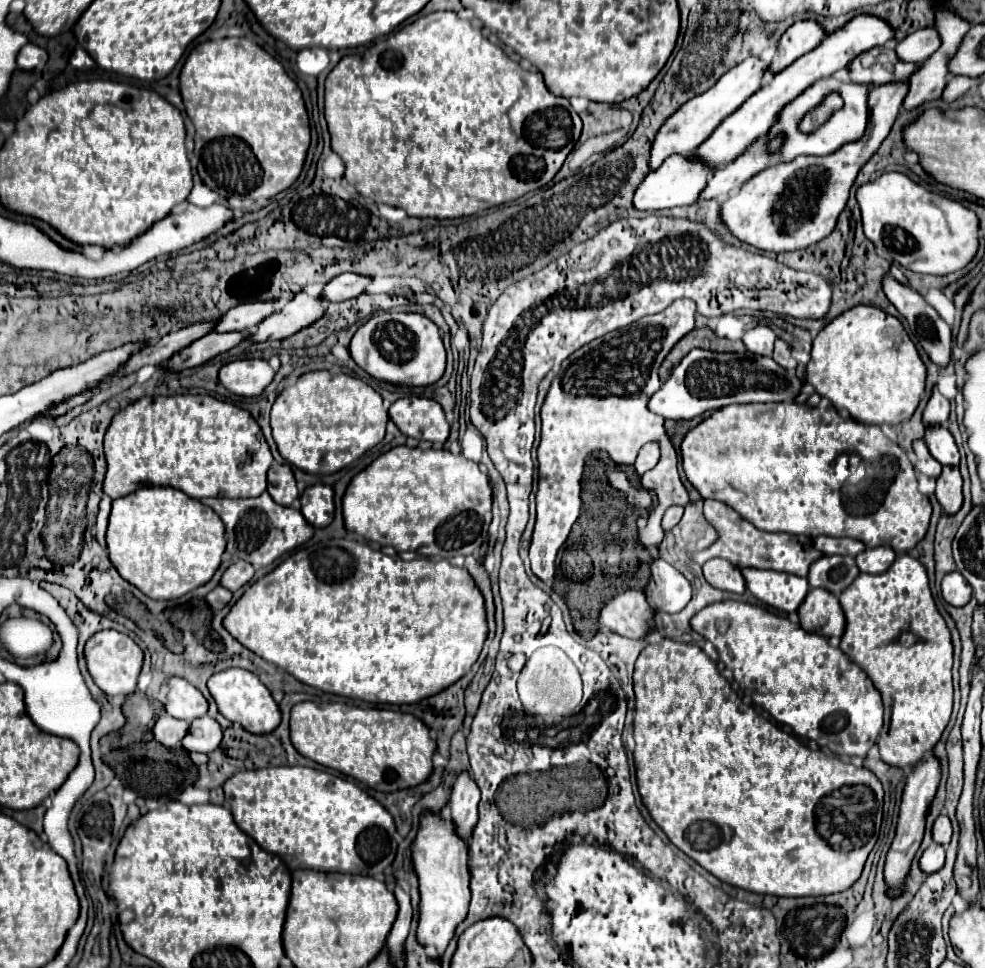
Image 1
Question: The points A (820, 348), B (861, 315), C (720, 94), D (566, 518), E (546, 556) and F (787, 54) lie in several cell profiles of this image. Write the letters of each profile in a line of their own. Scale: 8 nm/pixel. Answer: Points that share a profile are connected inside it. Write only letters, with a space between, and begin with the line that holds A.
A B
C
D E
F

